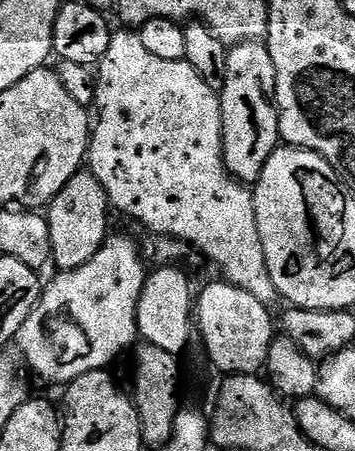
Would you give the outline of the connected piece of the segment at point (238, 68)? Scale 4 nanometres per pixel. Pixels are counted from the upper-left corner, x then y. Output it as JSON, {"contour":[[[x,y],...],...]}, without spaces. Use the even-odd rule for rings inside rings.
{"contour":[[[262,41],[239,42],[228,49],[225,84],[223,89],[218,91],[221,116],[223,117],[223,159],[227,165],[227,171],[241,183],[254,184],[258,182],[269,156],[273,156],[273,152],[281,145],[279,108],[275,104],[276,84],[277,68],[273,68],[273,56],[269,56],[267,47]]]}

